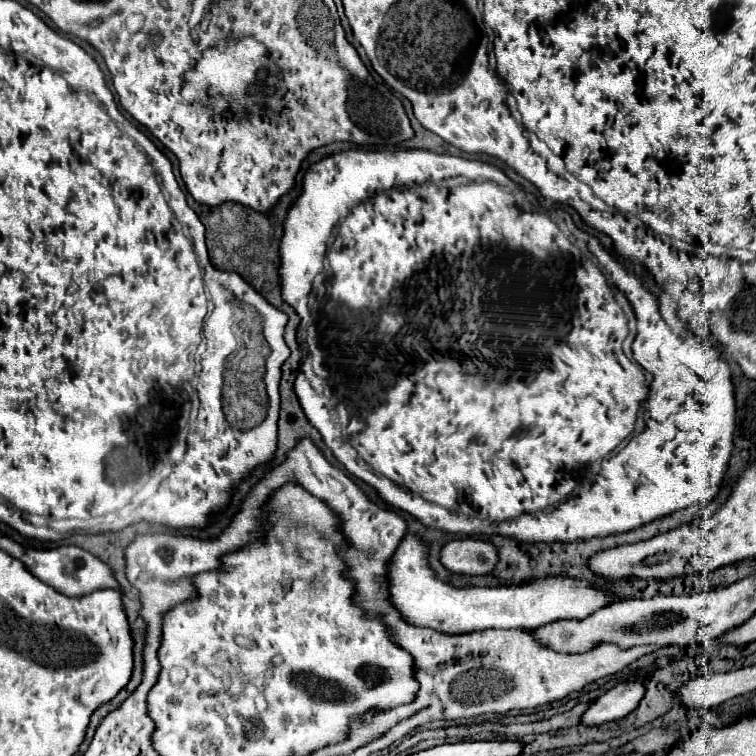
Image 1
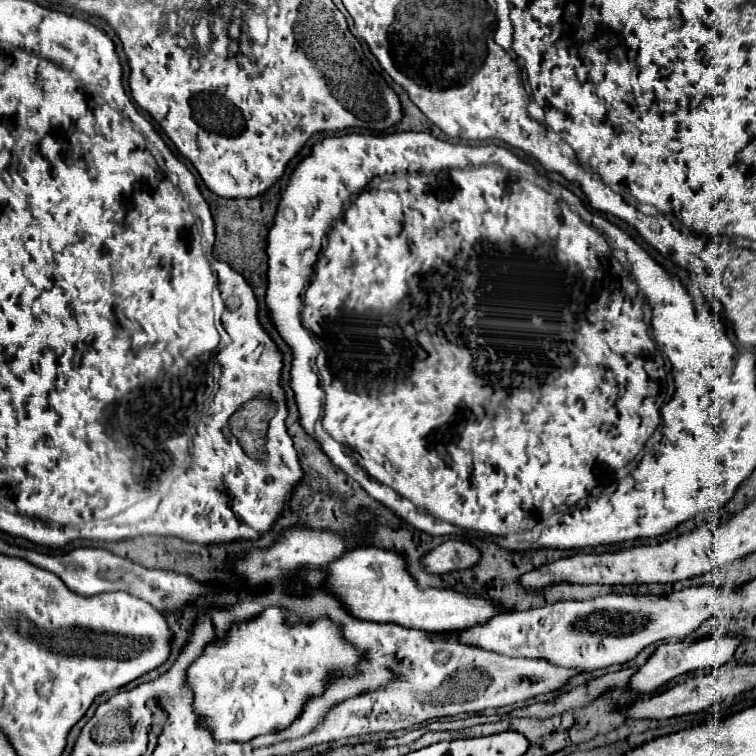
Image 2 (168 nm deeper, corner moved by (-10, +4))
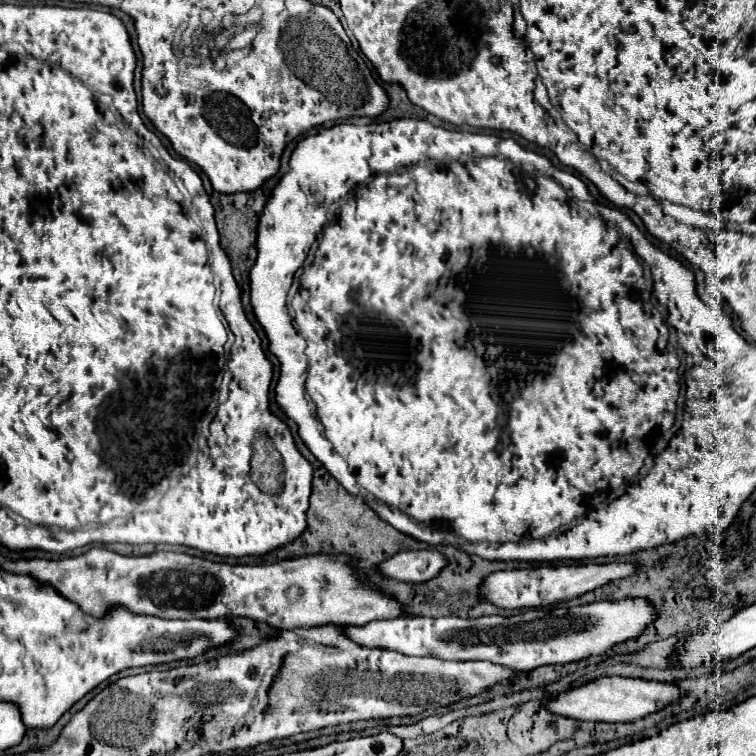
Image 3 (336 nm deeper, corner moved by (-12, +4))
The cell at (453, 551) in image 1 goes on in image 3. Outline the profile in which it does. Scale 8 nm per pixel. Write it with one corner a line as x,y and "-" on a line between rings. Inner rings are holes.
408,550
398,552
380,564
380,570
386,576
402,582
428,582
436,578
446,566
448,558
438,550

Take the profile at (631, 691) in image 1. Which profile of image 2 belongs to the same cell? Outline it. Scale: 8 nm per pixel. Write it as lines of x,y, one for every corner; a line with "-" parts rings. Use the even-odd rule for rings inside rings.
714,630
710,636
706,636
702,640
680,640
680,642
660,644
656,648
656,652
648,658
648,662
630,678
630,686
632,686
632,690
646,694
646,692
654,692
656,688
670,682
672,678
688,674
688,672
702,670
702,668
718,670
734,656
734,652
742,640
744,640
744,636
730,636
720,630

